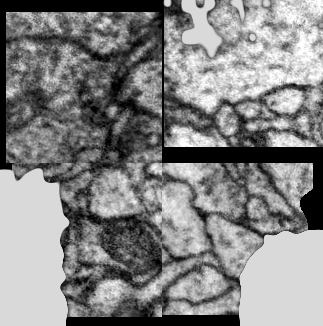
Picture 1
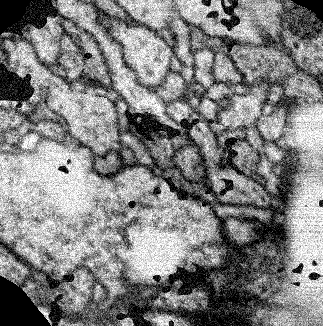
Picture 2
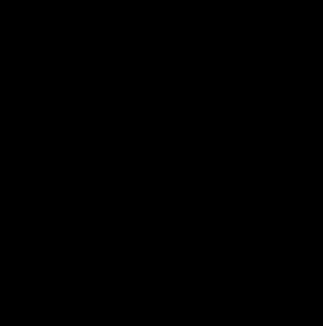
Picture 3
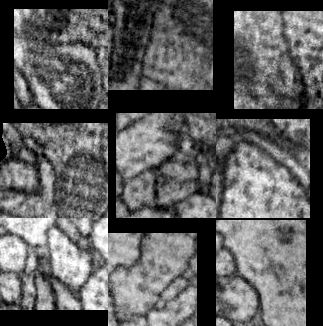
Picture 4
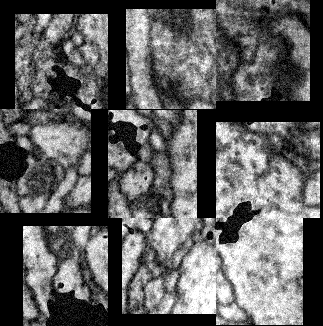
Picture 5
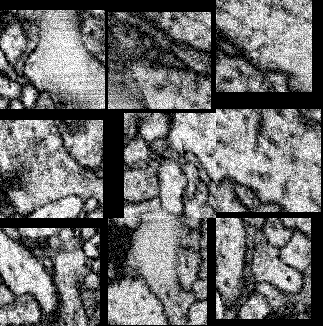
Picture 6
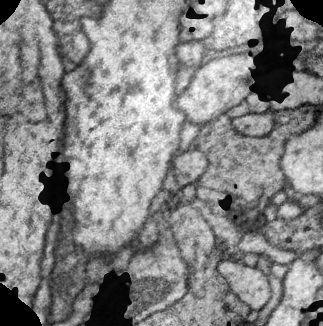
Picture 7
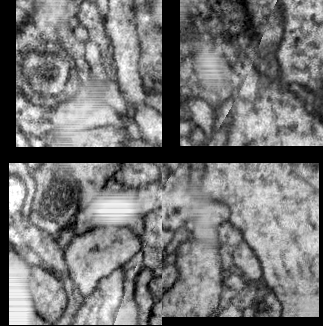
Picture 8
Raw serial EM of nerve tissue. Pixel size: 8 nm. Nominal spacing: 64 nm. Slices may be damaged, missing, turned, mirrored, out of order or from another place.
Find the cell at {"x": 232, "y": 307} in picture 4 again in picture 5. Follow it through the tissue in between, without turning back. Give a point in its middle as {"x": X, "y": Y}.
{"x": 221, "y": 288}

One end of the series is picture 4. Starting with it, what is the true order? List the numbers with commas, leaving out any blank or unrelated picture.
4, 1, 8, 5, 2, 6, 7

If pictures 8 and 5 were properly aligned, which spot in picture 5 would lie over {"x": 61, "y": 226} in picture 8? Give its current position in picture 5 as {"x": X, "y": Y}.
{"x": 45, "y": 205}

